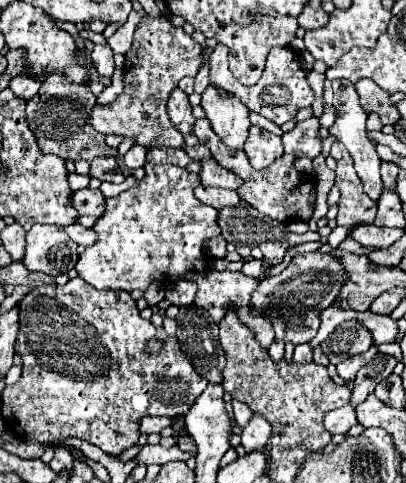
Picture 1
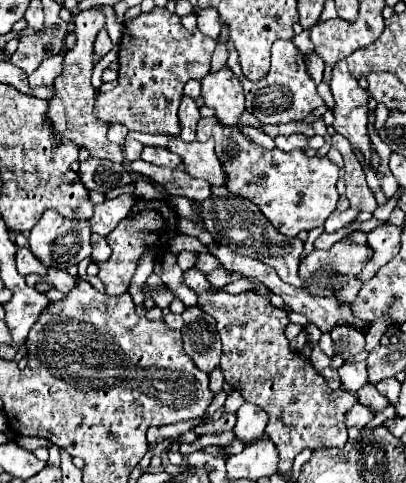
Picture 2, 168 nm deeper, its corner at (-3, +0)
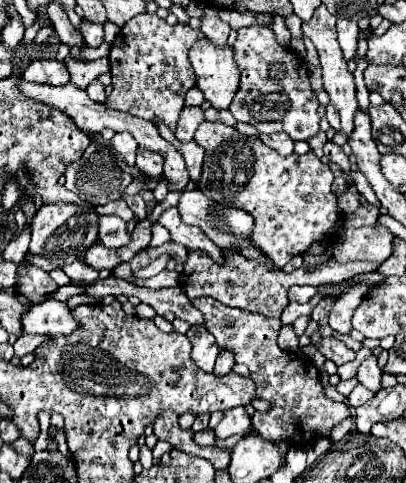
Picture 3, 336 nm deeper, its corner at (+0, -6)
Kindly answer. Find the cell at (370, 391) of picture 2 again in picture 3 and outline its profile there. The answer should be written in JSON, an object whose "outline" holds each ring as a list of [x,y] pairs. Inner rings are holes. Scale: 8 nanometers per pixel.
{"outline":[[[357,385],[347,399],[349,399],[349,405],[351,405],[351,407],[359,407],[359,405],[365,405],[367,401],[371,401],[371,399],[373,399],[373,393],[371,393],[367,387]]]}

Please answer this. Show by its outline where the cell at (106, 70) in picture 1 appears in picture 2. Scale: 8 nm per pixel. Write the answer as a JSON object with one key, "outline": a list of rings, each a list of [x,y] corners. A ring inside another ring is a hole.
{"outline":[[[106,27],[96,35],[96,41],[94,41],[94,51],[100,55],[100,57],[104,57],[108,51],[112,51],[112,47],[114,47],[114,43],[110,41],[110,37],[108,37],[108,31],[106,31]]]}

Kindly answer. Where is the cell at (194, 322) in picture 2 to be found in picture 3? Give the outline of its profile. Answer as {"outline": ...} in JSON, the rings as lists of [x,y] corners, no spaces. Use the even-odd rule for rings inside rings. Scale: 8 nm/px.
{"outline":[[[191,325],[185,335],[189,337],[189,341],[193,345],[191,359],[195,361],[195,365],[199,369],[211,373],[213,365],[217,361],[217,355],[219,355],[219,347],[217,347],[213,335],[203,325]]]}

